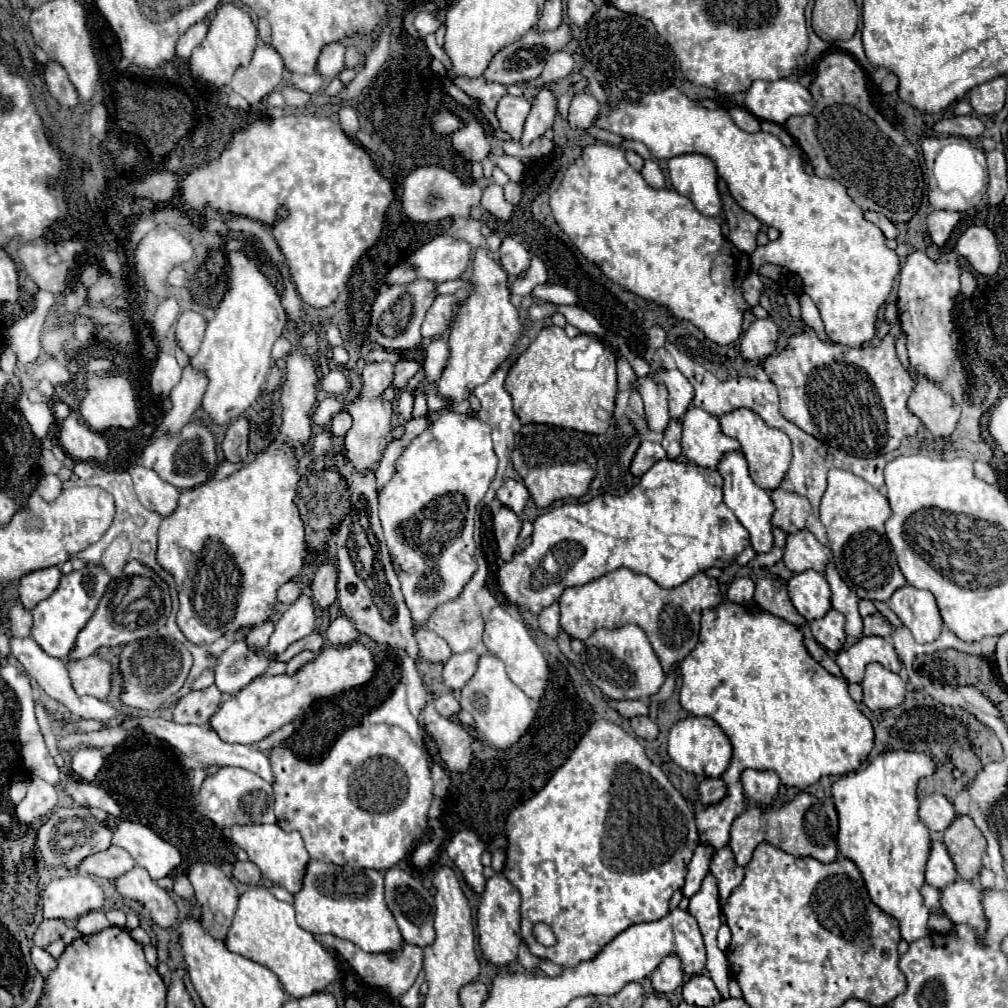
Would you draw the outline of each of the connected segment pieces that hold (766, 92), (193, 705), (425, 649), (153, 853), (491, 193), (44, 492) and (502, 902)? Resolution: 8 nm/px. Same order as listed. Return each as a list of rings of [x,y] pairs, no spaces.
[[[755,80],[745,96],[745,106],[757,118],[783,124],[791,116],[807,116],[813,110],[811,92],[793,80]]]
[[[215,684],[205,688],[205,690],[191,692],[191,694],[183,696],[175,704],[171,720],[177,722],[177,724],[197,724],[197,726],[203,726],[217,712],[221,700],[223,700],[223,694],[219,692],[219,688]]]
[[[417,628],[415,640],[419,646],[419,656],[429,662],[445,662],[451,656],[451,650],[443,638],[439,638],[435,632],[427,628]]]
[[[121,822],[115,828],[113,844],[125,848],[153,880],[171,876],[171,872],[183,862],[173,844],[165,842],[151,828],[137,822]]]
[[[491,184],[483,190],[483,200],[481,200],[481,206],[491,212],[493,216],[497,218],[503,218],[503,220],[509,220],[511,214],[513,214],[513,206],[503,198],[503,188],[499,184]]]
[[[51,474],[43,476],[43,480],[37,484],[37,492],[39,492],[39,494],[41,494],[41,496],[47,500],[47,502],[55,500],[55,498],[59,496],[61,488],[63,488],[61,480],[59,480],[57,476],[51,476]]]
[[[497,872],[495,876],[491,876],[487,880],[485,890],[481,894],[479,910],[477,910],[477,930],[479,930],[481,950],[483,950],[485,958],[491,964],[507,966],[509,962],[513,962],[517,958],[517,948],[521,944],[521,934],[519,934],[521,914],[519,914],[519,906],[521,906],[519,890],[503,876],[503,872]]]

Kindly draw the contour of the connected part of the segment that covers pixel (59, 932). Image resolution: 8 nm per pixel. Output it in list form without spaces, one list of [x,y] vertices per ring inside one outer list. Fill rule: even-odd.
[[[43,920],[33,934],[33,944],[39,948],[45,948],[47,944],[61,940],[65,930],[67,930],[67,926],[63,920]]]

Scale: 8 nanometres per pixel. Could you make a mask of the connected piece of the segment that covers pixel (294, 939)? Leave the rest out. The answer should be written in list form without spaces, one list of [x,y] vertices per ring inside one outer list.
[[[265,886],[249,888],[239,896],[239,906],[225,946],[231,952],[273,970],[285,992],[293,998],[303,998],[325,990],[325,986],[329,986],[339,974],[335,958],[315,940],[311,932],[299,928],[295,922],[295,908],[277,900]]]

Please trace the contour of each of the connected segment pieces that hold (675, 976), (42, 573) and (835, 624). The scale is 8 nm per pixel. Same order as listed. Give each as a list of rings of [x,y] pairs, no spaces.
[[[677,954],[665,956],[661,964],[655,968],[655,972],[651,974],[653,990],[659,994],[673,992],[677,986],[681,986],[681,982],[683,982],[683,968]]]
[[[57,566],[37,570],[37,572],[31,572],[31,574],[23,576],[23,580],[19,580],[21,604],[27,610],[33,610],[37,602],[49,598],[57,590],[59,580],[61,580],[61,570]]]
[[[829,610],[827,616],[809,622],[813,638],[829,652],[839,652],[845,646],[845,632],[843,632],[845,618],[837,610]]]

